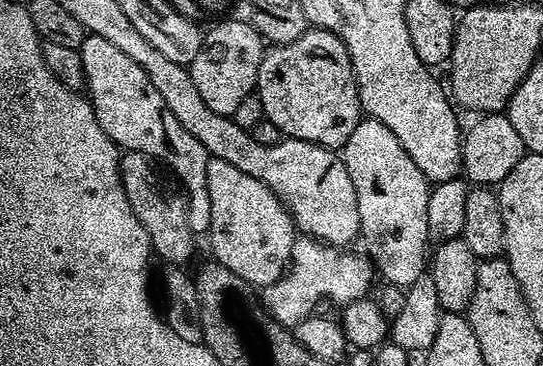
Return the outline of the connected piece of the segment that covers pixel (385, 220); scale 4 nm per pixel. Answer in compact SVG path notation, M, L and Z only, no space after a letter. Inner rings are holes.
M368 117L362 118L359 125L355 125L355 133L351 133L351 137L347 137L343 148L343 158L347 165L347 173L351 173L351 185L355 185L355 201L359 209L359 221L361 222L360 238L365 239L364 250L367 252L368 258L371 260L372 266L375 268L376 274L385 278L384 282L390 287L400 287L409 289L409 286L420 277L421 274L426 274L427 271L427 251L425 255L425 246L430 246L427 225L427 205L431 184L425 178L425 174L419 169L419 165L415 165L415 161L411 161L411 157L407 157L407 149L403 149L403 145L399 145L399 137L395 137L395 133L391 133L391 129L387 129L387 125L383 125L377 119Z

